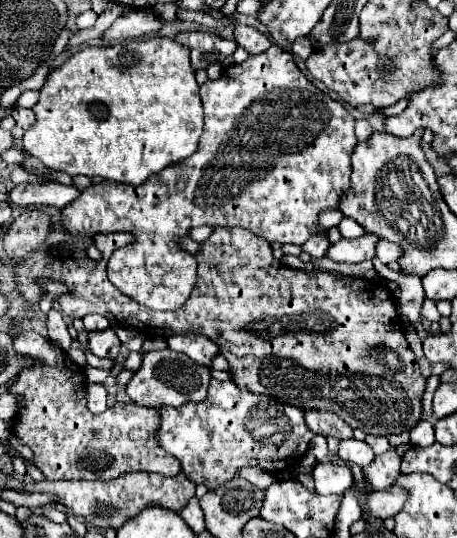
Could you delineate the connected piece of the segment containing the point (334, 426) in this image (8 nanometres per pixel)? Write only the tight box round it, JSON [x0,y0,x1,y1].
[305,411,353,439]

